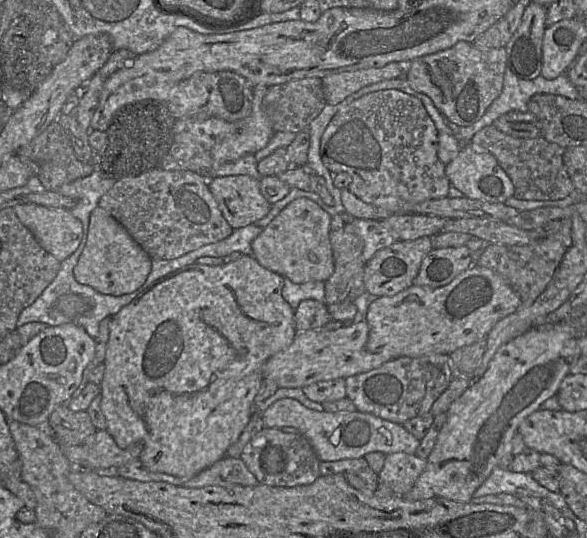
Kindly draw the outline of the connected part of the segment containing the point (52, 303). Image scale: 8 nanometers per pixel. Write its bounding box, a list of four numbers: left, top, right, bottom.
[17,233,141,340]

